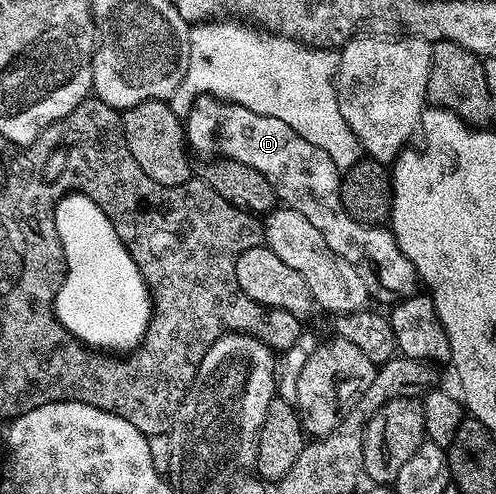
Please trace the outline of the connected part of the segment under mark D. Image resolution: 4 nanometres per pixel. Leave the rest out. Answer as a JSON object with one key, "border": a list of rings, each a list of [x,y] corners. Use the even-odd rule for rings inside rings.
{"border":[[[202,94],[192,101],[186,119],[186,137],[193,155],[237,162],[262,172],[276,190],[279,201],[284,206],[288,205],[285,207],[289,211],[302,212],[302,216],[306,216],[306,220],[326,236],[326,244],[330,244],[330,248],[334,248],[334,252],[349,262],[358,276],[362,276],[369,299],[382,297],[384,290],[388,294],[396,294],[397,299],[417,293],[416,269],[398,248],[391,229],[363,226],[350,217],[346,208],[342,208],[340,199],[341,171],[336,169],[334,160],[330,160],[322,148],[314,148],[314,144],[302,140],[294,128],[282,124],[282,120],[258,116],[258,112],[242,108],[242,104]]]}

